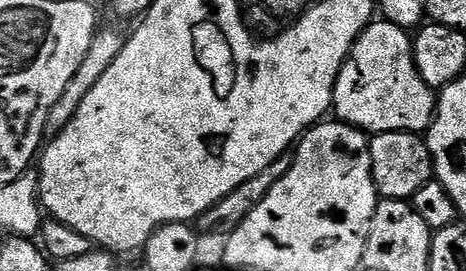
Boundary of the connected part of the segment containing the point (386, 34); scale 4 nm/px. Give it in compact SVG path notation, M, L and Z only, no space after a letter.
M371 20L340 67L334 88L333 116L367 135L392 131L422 135L434 121L435 108L435 90L420 79L414 62L411 34L391 21Z

